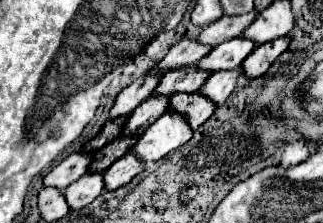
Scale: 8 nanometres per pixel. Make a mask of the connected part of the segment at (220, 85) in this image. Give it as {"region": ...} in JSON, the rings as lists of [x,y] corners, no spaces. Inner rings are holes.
{"region":[[[239,69],[217,71],[217,73],[209,75],[209,79],[201,85],[201,89],[197,93],[203,95],[203,97],[207,97],[209,101],[213,101],[217,107],[221,107],[221,105],[225,105],[227,97],[235,89],[235,83],[237,83],[239,75],[241,75]]]}

